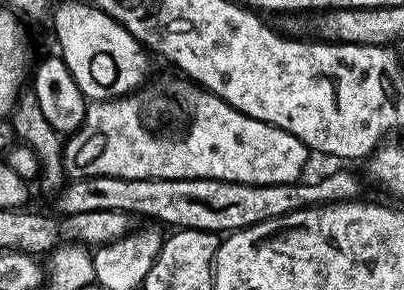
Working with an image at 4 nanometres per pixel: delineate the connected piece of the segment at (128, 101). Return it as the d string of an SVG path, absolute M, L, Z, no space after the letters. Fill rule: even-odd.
M187 80L145 84L126 97L93 101L84 122L63 142L64 172L69 178L113 177L114 179L218 179L247 185L294 185L308 165L310 150L290 131L250 119L220 97Z

